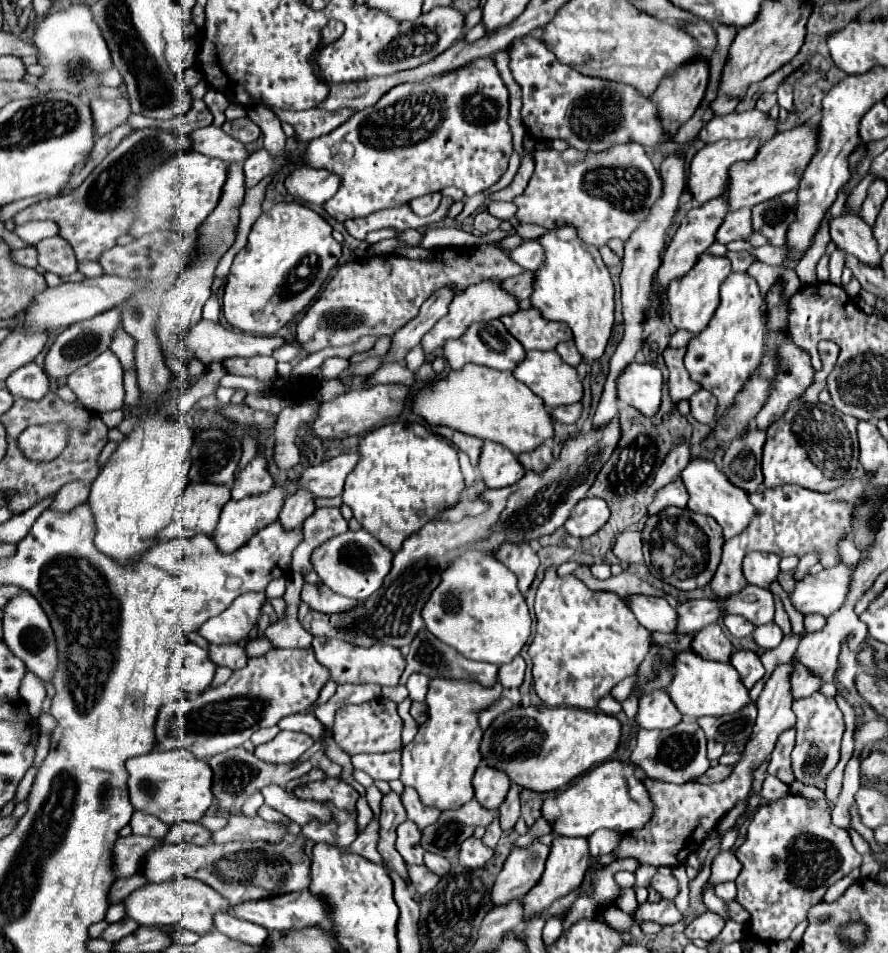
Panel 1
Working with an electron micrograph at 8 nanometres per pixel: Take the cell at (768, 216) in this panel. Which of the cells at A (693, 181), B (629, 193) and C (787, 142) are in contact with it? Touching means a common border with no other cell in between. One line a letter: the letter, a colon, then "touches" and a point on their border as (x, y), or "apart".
A: apart
B: apart
C: touches (772, 198)

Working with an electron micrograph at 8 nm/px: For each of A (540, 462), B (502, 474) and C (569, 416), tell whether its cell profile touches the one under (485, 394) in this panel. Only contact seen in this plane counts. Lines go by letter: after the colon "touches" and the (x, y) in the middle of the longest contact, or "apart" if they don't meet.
A: touches (534, 448)
B: touches (503, 445)
C: touches (551, 417)

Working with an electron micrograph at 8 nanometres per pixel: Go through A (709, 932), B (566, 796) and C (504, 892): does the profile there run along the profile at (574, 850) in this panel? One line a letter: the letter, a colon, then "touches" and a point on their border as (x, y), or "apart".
A: apart
B: touches (572, 836)
C: touches (540, 877)

